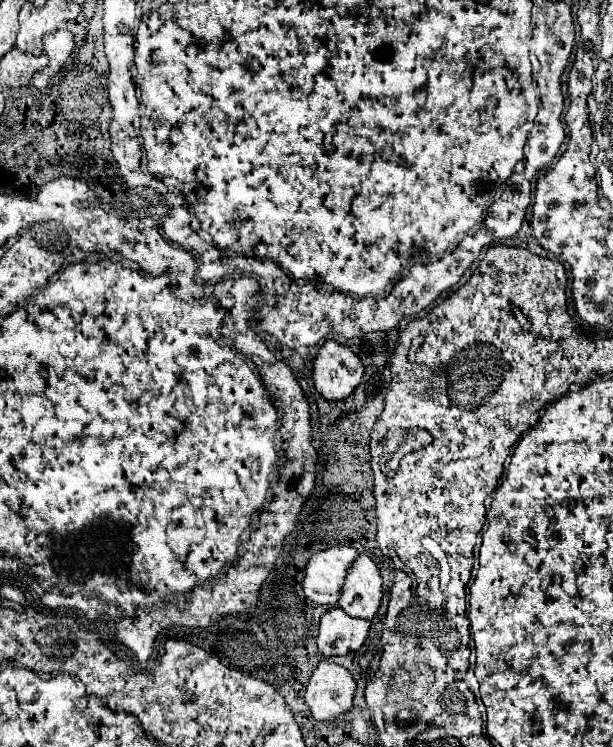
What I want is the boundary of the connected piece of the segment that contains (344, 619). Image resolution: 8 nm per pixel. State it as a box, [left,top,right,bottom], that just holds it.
[318,608,370,656]

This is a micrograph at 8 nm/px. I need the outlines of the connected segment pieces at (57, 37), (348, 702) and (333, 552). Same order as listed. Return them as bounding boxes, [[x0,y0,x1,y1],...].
[[44,30,74,60],[304,660,356,720],[302,546,358,606]]

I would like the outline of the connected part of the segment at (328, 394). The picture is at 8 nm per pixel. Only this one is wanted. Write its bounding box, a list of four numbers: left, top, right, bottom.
[312,340,364,400]

